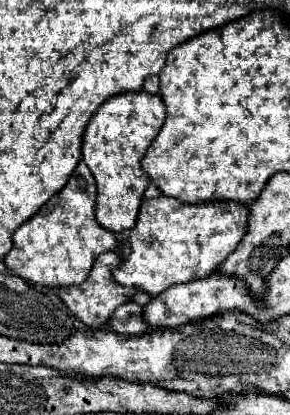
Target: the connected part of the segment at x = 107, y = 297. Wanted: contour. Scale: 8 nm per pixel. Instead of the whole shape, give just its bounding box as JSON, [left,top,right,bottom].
[56,251,136,329]

